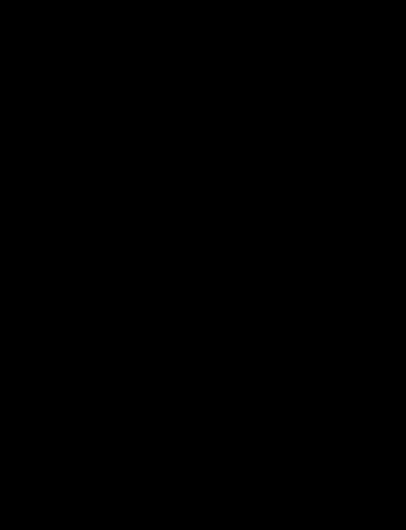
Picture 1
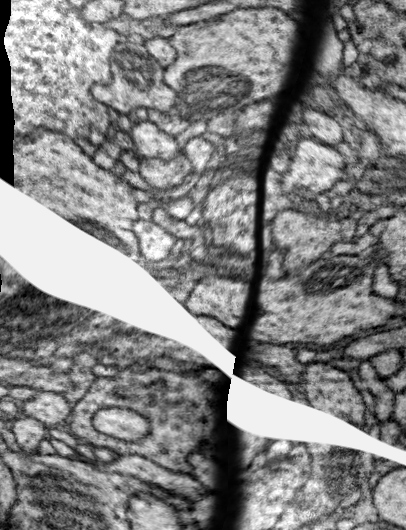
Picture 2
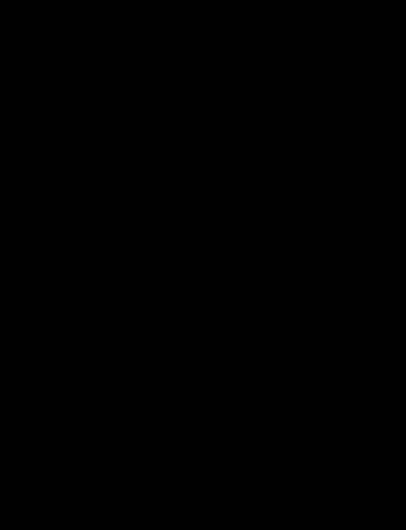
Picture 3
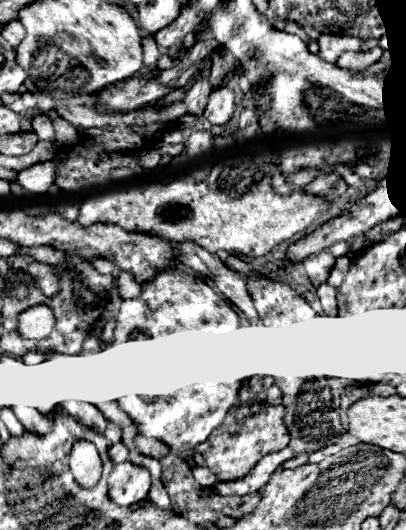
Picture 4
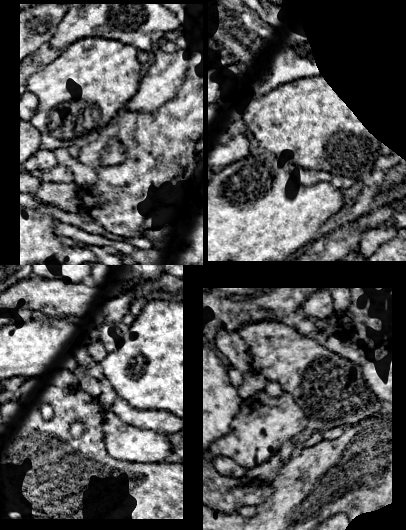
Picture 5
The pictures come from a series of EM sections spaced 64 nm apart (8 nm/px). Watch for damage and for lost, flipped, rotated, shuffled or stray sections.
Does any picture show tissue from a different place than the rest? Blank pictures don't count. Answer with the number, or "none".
none

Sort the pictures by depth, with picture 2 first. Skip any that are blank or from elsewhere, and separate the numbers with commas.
2, 4, 5

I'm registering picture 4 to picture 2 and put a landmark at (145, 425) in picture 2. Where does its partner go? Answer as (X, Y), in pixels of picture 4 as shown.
(52, 315)

